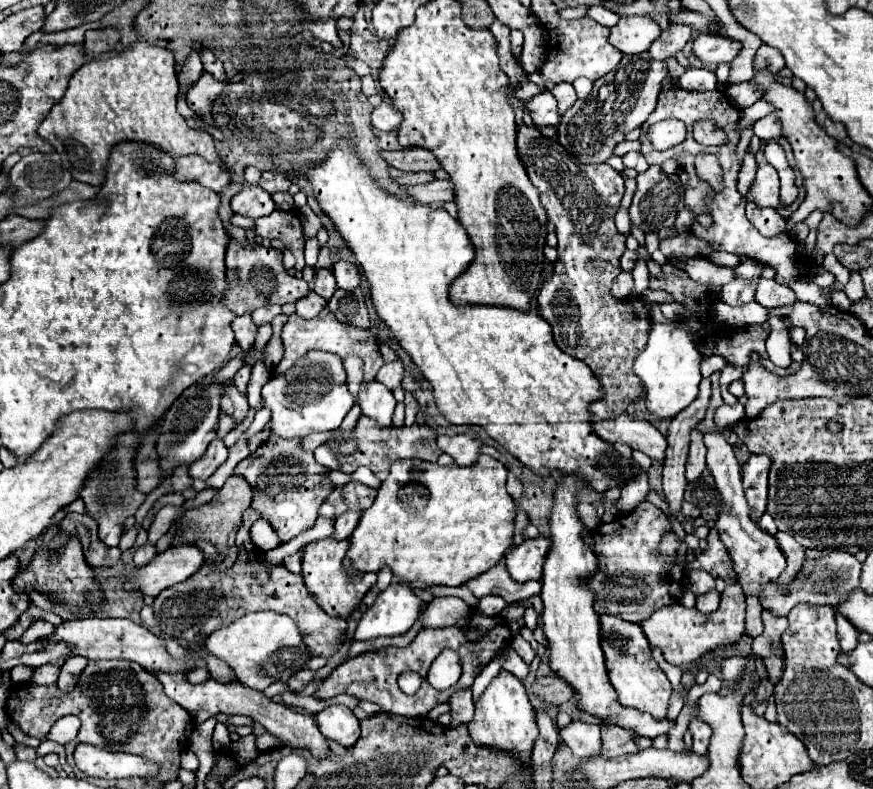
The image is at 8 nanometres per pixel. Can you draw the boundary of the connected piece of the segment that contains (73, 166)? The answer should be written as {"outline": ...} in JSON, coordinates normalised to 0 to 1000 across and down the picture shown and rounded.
{"outline":[[[158,53],[142,66],[96,81],[82,99],[76,122],[60,137],[46,157],[44,170],[71,198],[71,208],[89,231],[115,236],[121,228],[126,190],[140,177],[163,177],[188,188],[195,198],[227,195],[236,205],[247,205],[245,177],[213,157],[202,139],[204,99],[199,68],[188,61]]]}

